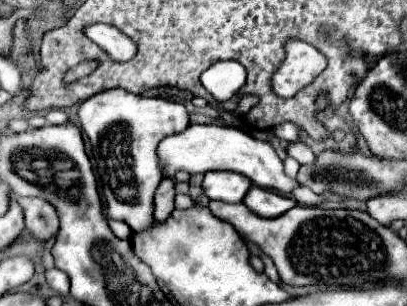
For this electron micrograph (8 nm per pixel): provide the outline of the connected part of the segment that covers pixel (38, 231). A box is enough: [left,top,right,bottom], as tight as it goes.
[17,197,59,239]

